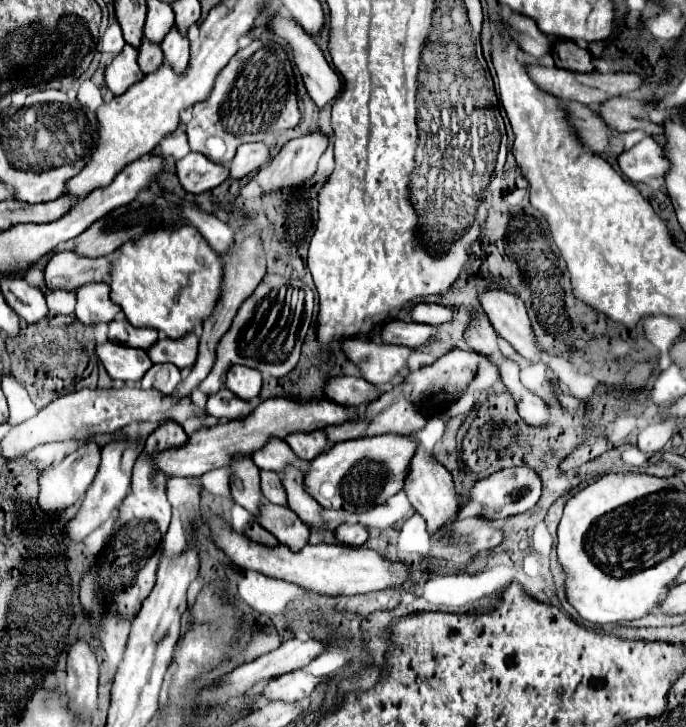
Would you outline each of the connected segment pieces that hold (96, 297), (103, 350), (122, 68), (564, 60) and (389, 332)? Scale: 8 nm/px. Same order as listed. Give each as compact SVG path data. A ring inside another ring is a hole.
M89 283L81 285L77 291L77 305L75 317L85 325L95 323L109 323L119 313L119 305L109 299L109 285L107 283Z
M113 341L97 345L95 353L105 365L111 379L139 381L147 373L147 369L153 365L143 349L119 345Z
M125 45L123 51L105 69L105 85L117 97L117 95L123 95L139 79L143 79L143 73L137 65L137 49L131 45Z
M555 41L555 53L553 53L555 65L561 69L569 69L569 71L579 71L579 73L589 73L595 71L593 63L591 63L591 53L587 49L577 47L577 43L573 41Z
M389 321L381 329L381 339L383 343L391 345L405 345L405 347L421 347L435 339L435 327L423 325L423 323L413 323L413 321Z

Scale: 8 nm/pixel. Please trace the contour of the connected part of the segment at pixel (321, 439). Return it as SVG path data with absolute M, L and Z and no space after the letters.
M315 431L315 433L289 433L287 441L285 441L293 453L305 461L315 459L319 453L323 453L325 449L329 449L329 441L325 437L325 433Z

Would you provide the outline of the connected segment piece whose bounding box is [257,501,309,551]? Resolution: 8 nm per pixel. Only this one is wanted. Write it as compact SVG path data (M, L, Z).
M263 501L263 513L257 517L257 521L269 533L273 533L279 543L289 545L293 551L299 551L309 543L309 527L285 505L271 505L269 501Z

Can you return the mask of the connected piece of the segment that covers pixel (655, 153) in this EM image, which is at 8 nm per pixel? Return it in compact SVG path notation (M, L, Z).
M645 137L629 151L623 151L617 157L617 163L633 183L641 183L647 177L663 177L669 169L663 149L653 137Z

